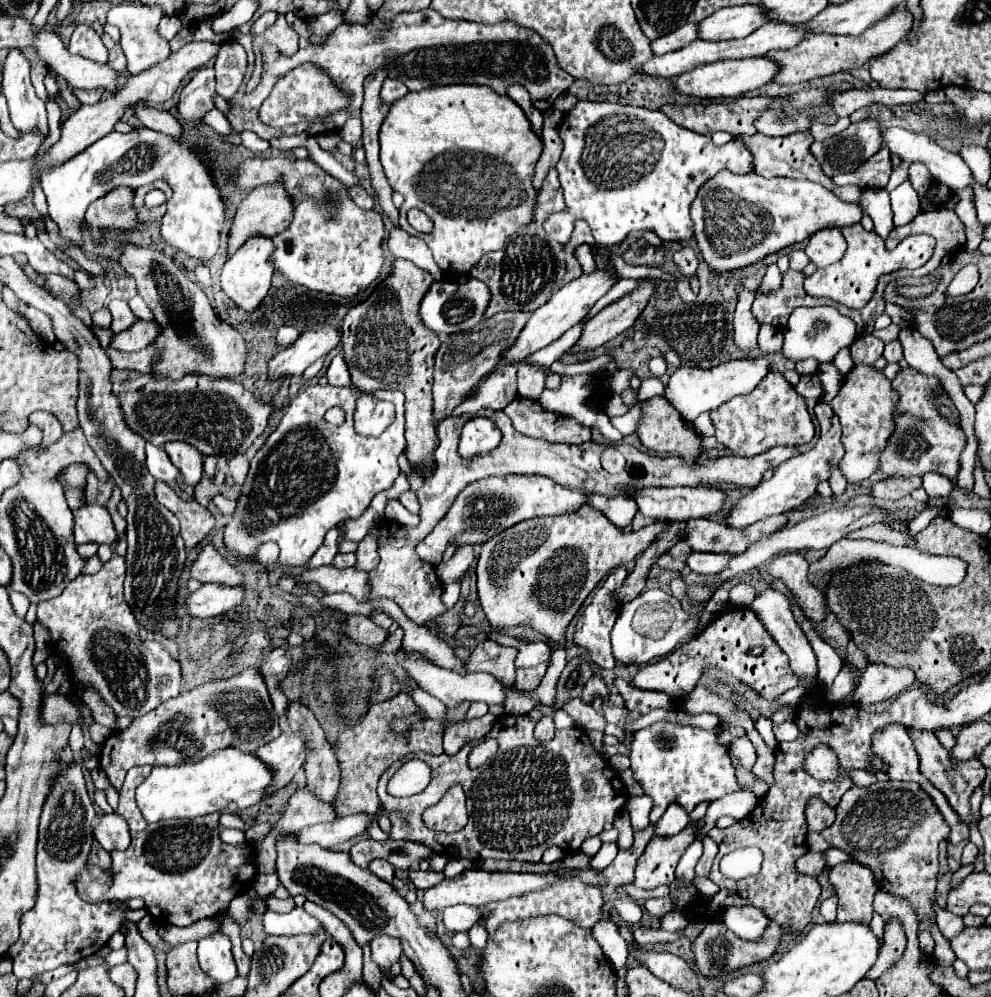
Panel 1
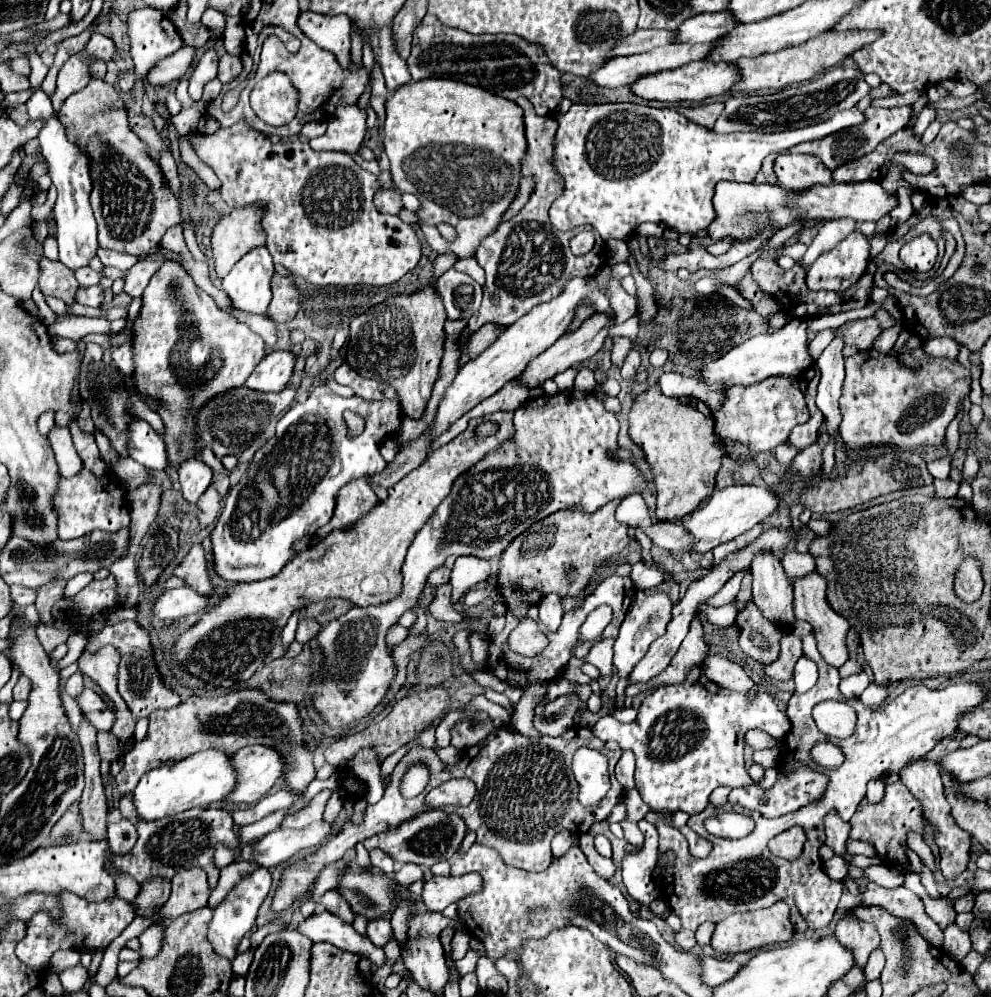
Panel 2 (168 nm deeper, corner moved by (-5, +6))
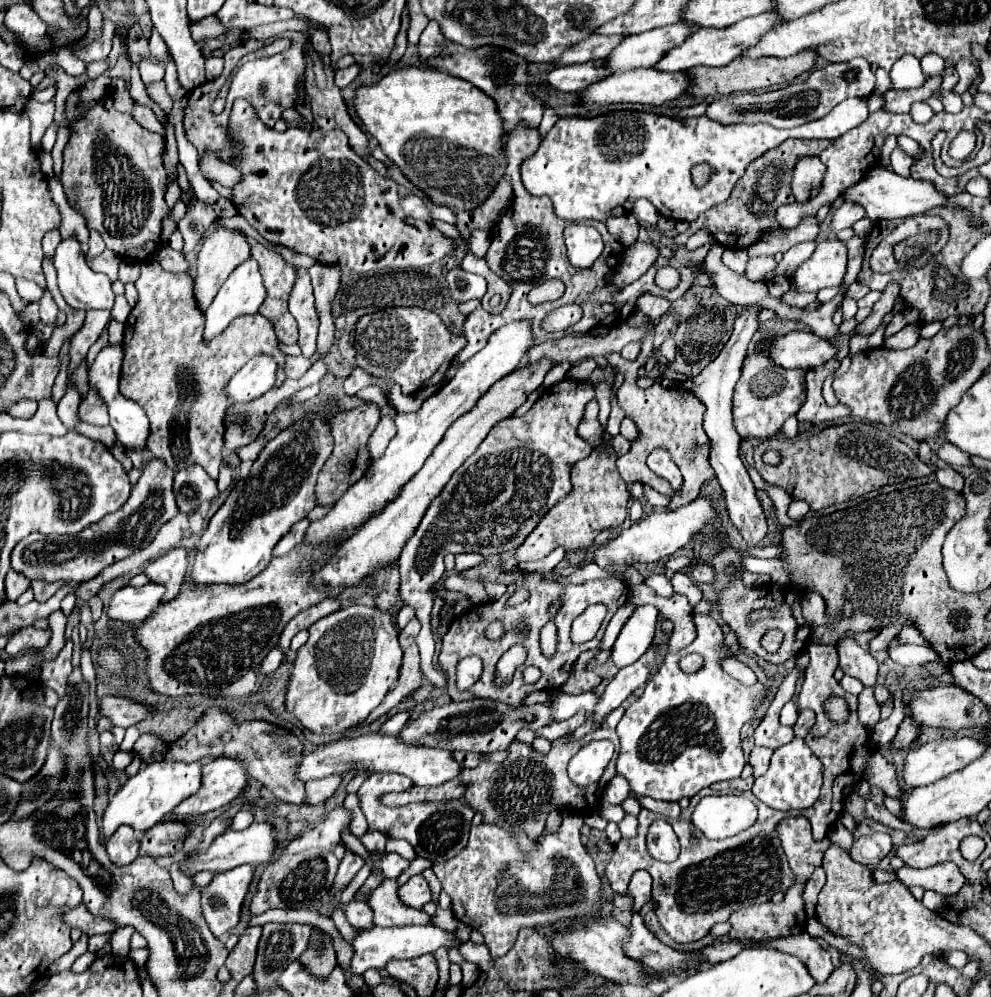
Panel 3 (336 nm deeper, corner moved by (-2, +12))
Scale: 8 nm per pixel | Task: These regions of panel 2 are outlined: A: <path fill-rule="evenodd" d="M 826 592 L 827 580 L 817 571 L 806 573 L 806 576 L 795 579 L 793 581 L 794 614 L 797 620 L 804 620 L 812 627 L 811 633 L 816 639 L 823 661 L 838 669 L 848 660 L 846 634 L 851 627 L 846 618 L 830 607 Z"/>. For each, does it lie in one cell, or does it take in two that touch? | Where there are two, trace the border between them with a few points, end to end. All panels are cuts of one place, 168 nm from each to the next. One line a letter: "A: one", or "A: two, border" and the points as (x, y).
A: one

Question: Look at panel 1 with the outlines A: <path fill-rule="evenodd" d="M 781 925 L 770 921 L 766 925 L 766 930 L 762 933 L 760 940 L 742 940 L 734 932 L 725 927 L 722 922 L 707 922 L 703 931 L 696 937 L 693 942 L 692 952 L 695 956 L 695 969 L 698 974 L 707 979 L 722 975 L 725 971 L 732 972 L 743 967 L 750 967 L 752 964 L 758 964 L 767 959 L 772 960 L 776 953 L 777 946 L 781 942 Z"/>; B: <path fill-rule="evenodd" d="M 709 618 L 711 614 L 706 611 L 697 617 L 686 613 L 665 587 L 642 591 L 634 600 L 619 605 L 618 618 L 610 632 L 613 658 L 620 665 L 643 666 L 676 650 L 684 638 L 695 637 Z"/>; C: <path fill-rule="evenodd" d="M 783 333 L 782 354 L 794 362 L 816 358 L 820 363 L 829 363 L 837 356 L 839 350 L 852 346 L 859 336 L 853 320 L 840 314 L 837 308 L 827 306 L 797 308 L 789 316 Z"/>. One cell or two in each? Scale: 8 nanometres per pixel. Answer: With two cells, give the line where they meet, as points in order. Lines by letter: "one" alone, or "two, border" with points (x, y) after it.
A: one
B: one
C: one

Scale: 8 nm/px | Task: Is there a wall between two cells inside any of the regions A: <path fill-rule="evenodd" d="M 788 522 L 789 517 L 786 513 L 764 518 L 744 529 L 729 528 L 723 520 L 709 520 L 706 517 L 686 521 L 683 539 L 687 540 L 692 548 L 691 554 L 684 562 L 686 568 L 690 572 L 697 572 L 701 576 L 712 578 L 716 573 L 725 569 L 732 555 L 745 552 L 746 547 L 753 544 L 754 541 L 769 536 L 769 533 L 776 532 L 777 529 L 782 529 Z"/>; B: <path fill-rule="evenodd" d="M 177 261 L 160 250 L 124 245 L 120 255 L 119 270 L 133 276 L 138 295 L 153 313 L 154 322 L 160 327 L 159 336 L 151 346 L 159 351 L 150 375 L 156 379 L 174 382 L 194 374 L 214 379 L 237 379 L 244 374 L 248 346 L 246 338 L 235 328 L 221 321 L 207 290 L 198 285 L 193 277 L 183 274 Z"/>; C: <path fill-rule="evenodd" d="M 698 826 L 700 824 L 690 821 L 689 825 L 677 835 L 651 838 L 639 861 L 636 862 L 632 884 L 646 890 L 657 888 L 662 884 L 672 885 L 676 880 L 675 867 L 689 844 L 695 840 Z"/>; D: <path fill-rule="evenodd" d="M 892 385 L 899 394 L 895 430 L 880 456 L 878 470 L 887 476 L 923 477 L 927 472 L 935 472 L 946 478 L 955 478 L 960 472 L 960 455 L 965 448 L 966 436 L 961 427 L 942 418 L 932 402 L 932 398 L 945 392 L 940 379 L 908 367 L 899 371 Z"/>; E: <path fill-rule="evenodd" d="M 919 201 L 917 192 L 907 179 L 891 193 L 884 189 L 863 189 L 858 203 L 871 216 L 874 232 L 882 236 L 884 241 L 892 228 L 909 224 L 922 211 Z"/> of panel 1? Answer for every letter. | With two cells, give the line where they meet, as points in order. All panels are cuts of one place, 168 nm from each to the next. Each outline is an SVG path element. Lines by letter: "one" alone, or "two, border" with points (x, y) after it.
A: two, border (692, 551), (728, 553), (731, 555)
B: one
C: one
D: one
E: two, border (890, 193), (889, 200), (894, 226)

